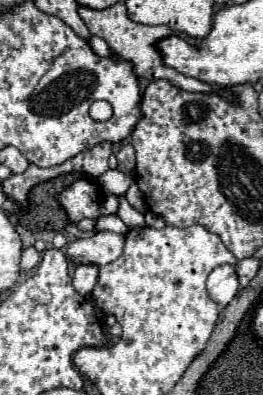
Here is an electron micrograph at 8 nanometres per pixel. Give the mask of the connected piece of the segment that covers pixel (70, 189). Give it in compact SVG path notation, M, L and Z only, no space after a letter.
M75 180L61 194L57 194L59 204L67 212L67 220L77 224L83 218L97 218L101 208L103 192L91 180Z

